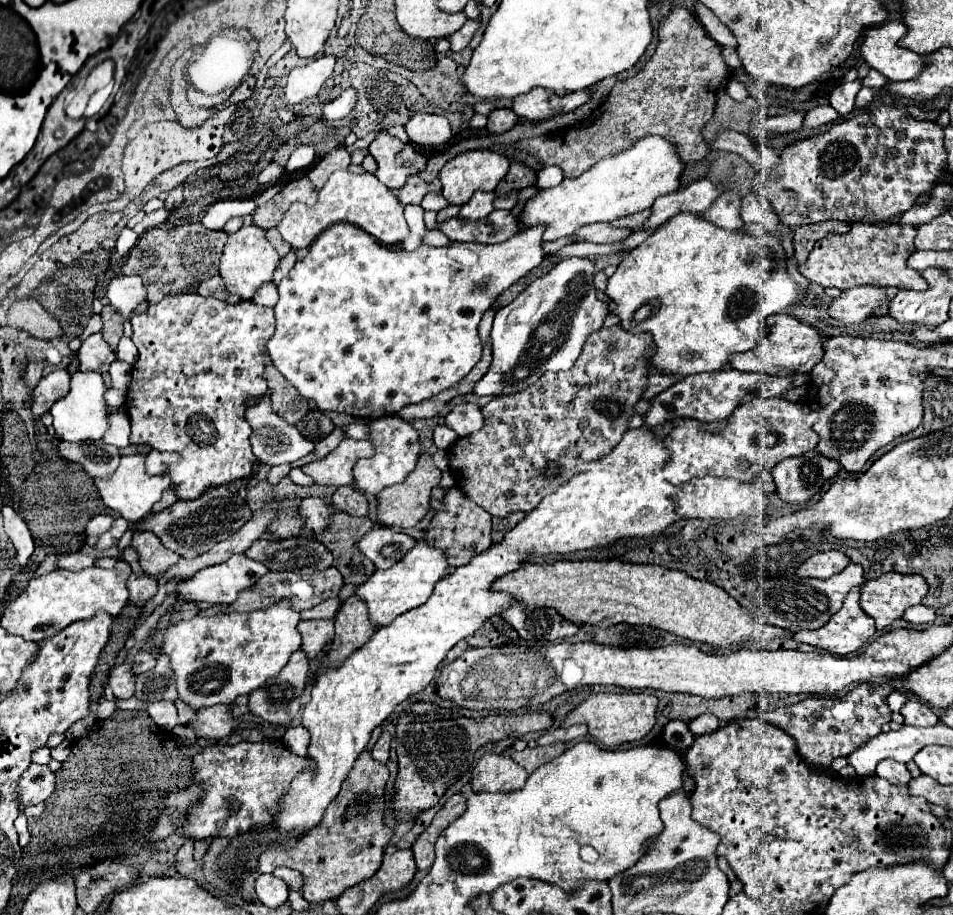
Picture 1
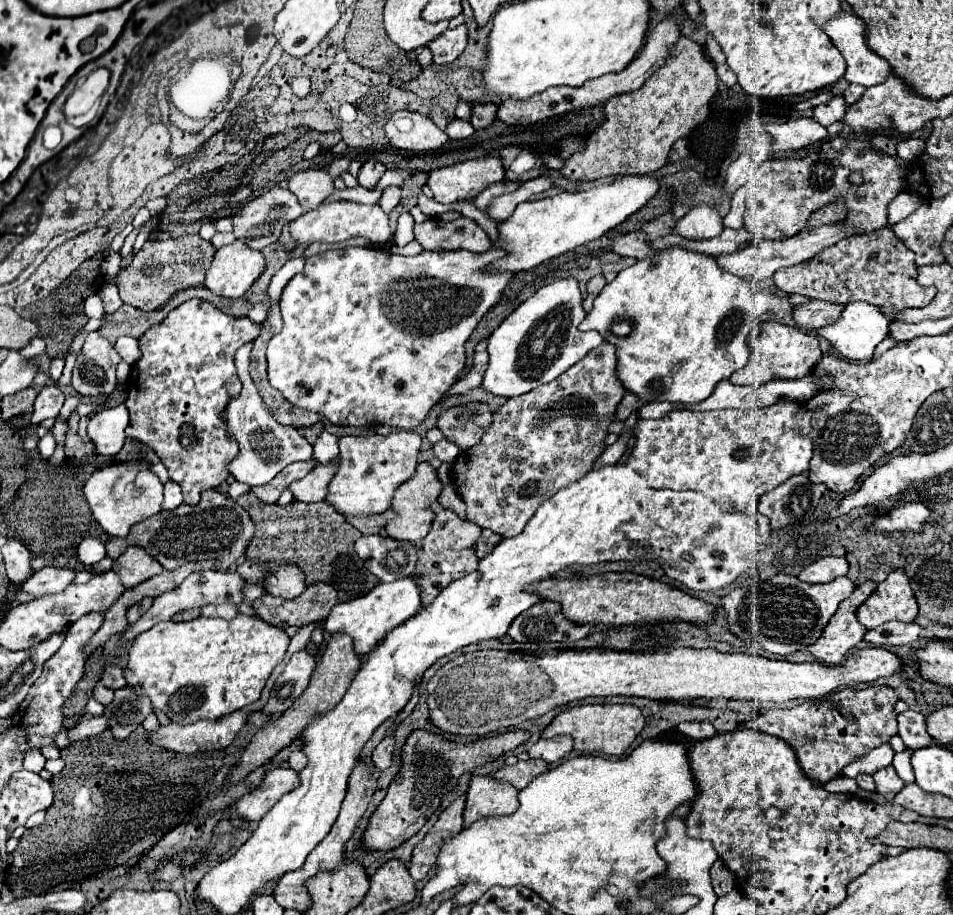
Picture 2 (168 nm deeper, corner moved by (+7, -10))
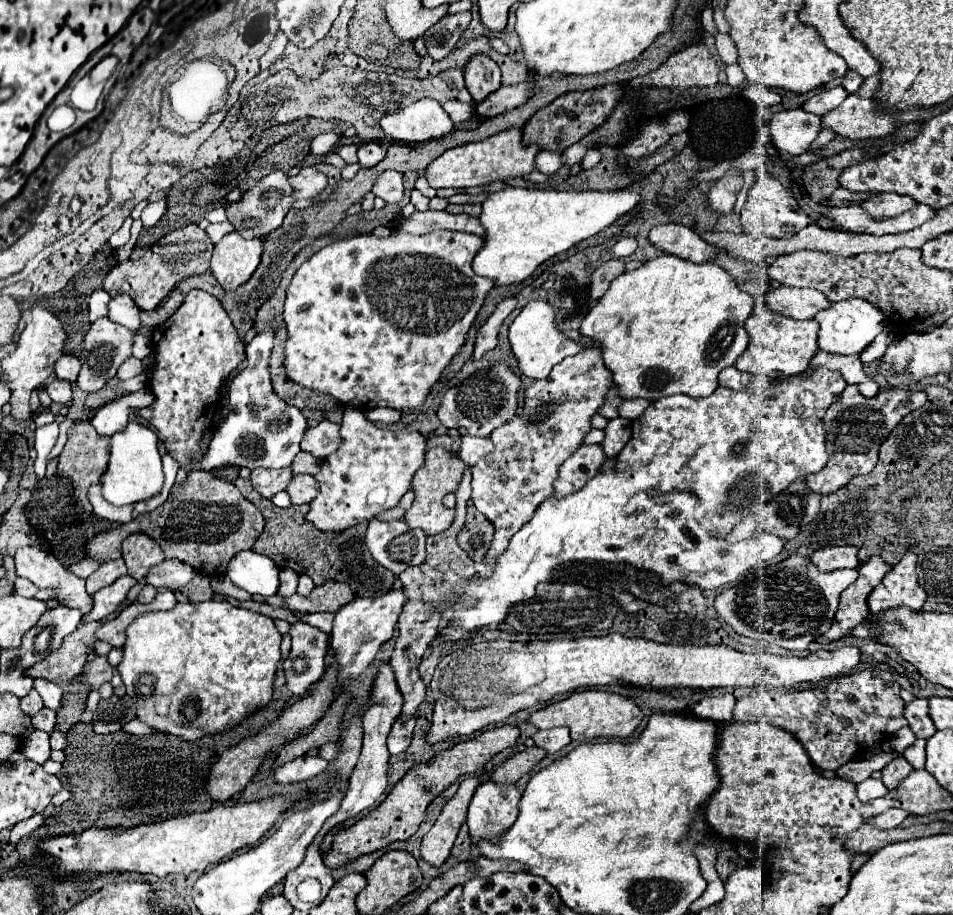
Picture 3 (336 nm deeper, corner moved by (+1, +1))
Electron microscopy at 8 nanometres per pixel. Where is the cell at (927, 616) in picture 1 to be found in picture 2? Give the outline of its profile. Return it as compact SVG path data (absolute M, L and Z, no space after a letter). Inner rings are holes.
M890 621L884 623L872 631L868 631L864 635L864 641L878 645L878 647L886 647L886 645L908 645L916 639L920 639L922 635L922 627L918 623L900 623L900 621Z

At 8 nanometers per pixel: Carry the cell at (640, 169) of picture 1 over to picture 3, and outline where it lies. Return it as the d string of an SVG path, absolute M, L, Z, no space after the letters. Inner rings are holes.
M504 188L494 192L484 204L480 222L486 228L486 244L476 254L472 268L476 274L492 278L498 286L526 280L544 260L586 240L616 218L632 210L640 200L632 190L526 190Z

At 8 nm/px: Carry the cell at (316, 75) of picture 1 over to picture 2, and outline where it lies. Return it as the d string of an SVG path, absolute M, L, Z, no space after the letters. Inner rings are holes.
M306 77L294 79L292 91L294 91L294 95L298 95L298 97L306 97L306 95L310 93L310 79L306 79Z

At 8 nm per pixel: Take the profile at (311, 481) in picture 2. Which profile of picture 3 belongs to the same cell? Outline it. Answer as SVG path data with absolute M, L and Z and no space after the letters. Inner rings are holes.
M296 474L286 488L292 504L310 504L318 496L318 490L318 482L312 474Z

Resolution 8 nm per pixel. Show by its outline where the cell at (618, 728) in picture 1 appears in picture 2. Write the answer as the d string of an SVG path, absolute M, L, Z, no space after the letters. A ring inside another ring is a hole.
M576 705L560 711L540 735L542 739L550 739L568 733L574 739L576 751L598 751L604 755L620 757L642 731L644 723L644 715L634 705Z

